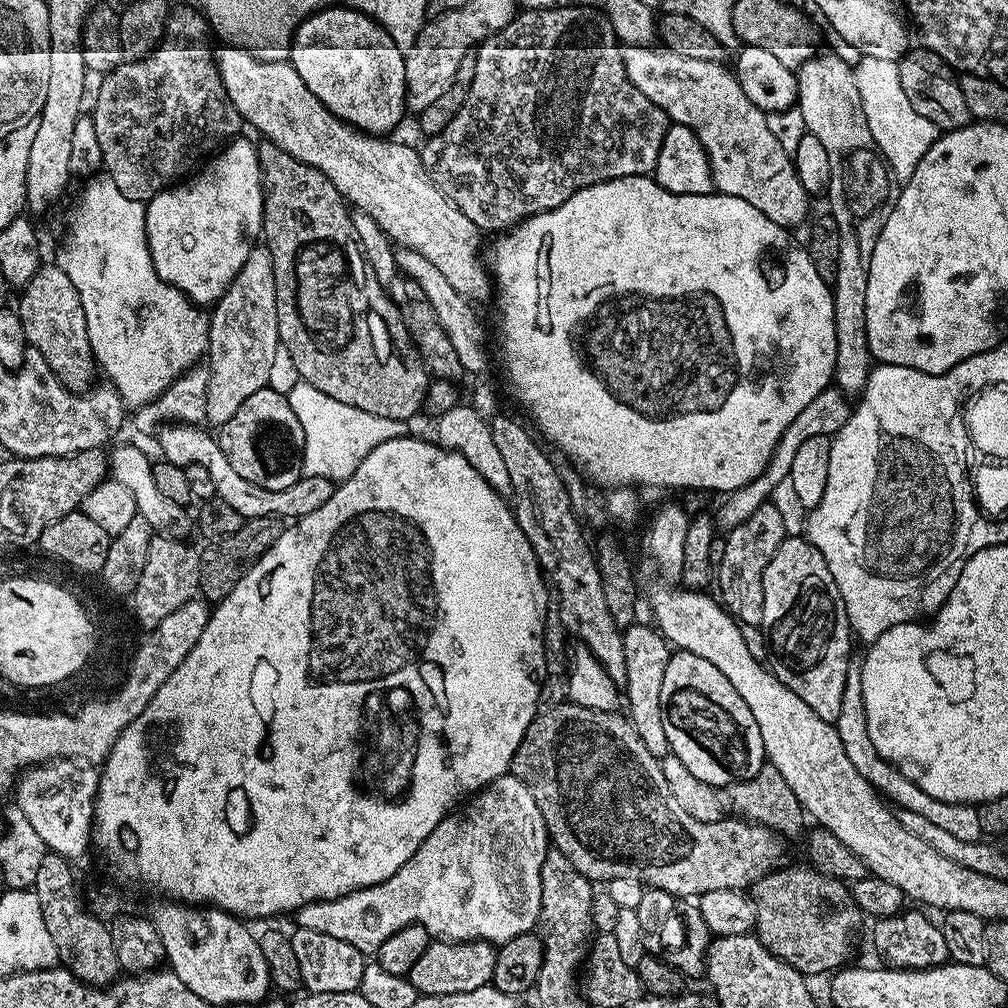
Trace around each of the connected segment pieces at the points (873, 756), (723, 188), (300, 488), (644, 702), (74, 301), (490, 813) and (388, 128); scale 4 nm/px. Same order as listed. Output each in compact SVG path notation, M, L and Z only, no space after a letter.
M852 674L848 677L842 694L842 710L838 710L835 726L838 738L842 738L842 746L846 749L854 770L858 770L858 774L862 774L862 778L866 778L866 782L870 782L870 786L874 786L885 801L891 802L897 809L922 814L928 821L934 822L947 833L954 834L965 842L981 839L982 833L975 807L966 804L947 804L938 798L930 798L930 794L914 786L910 778L906 778L893 764L886 762L878 754L878 750L874 750L874 742L870 742L870 734L866 730L866 710L862 702L862 682L859 675Z
M625 47L623 49L624 65L628 77L654 106L658 106L668 116L672 124L681 124L692 128L694 134L702 142L704 153L708 156L708 165L712 167L712 183L715 191L722 196L740 198L754 206L754 210L762 210L770 222L778 222L778 226L792 230L808 216L808 193L796 173L793 157L782 150L782 142L774 138L770 126L766 126L766 114L746 94L742 94L742 86L736 81L731 71L724 69L723 63L715 64L709 60L699 60L683 56L677 52L659 50L655 47Z
M172 424L163 427L159 436L163 459L167 463L183 469L191 464L205 467L213 479L217 499L229 503L245 519L274 516L279 520L297 520L325 507L335 497L335 483L321 476L304 475L298 482L280 491L266 490L256 483L247 482L246 478L235 473L234 466L226 458L219 441L199 425Z
M637 622L631 628L623 629L624 634L624 660L628 664L626 684L622 692L626 697L627 715L630 717L634 730L642 738L646 750L657 758L669 755L668 741L664 739L662 730L662 706L660 695L662 694L662 674L664 665L667 664L670 655L670 645L655 627L647 628L643 622Z
M45 263L23 287L19 296L20 321L29 345L42 354L46 366L55 372L63 388L77 394L87 393L93 387L92 379L98 376L98 365L86 330L82 298L78 290L74 290L74 282L70 282L59 263Z
M511 774L499 776L493 784L475 793L463 807L438 822L414 855L393 876L386 878L383 887L404 892L404 896L380 896L382 888L378 884L359 888L357 892L333 900L319 900L296 909L295 927L330 934L330 938L350 942L354 950L365 954L374 954L382 942L390 938L390 934L398 934L398 930L411 924L422 925L433 938L443 938L448 942L487 940L493 946L510 942L510 938L518 938L518 934L533 931L541 923L542 866L550 841L538 802L529 799L528 804L520 804L520 791L522 785L518 777Z
M326 8L303 20L292 38L290 63L307 79L316 97L345 124L358 122L365 134L388 134L397 127L388 120L388 104L403 105L405 53L371 16L353 8Z

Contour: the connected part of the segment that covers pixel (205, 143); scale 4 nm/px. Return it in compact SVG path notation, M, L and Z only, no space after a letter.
M180 8L177 12L175 9L169 15L163 41L149 56L127 61L113 72L103 73L101 80L104 81L96 92L96 105L90 108L94 134L98 134L98 146L104 159L103 171L128 200L152 201L157 194L183 181L197 165L241 135L240 115L226 94L217 57L204 41L206 21L193 8Z

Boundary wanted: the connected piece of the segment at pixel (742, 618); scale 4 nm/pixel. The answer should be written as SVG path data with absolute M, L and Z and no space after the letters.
M766 502L726 536L726 554L718 569L718 600L733 620L743 624L762 625L762 574L774 558L774 550L784 541L782 517L771 502Z

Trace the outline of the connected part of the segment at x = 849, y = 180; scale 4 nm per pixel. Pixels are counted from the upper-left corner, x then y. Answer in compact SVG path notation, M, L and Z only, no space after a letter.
M815 55L811 60L800 65L796 72L796 85L798 86L798 107L802 110L807 135L818 138L818 142L822 142L822 147L826 149L826 155L830 157L830 182L826 189L826 197L828 196L828 208L832 211L830 220L836 225L836 233L840 239L838 270L836 282L832 288L834 338L836 339L836 361L832 371L834 384L845 394L852 394L852 392L860 394L868 384L868 373L874 367L866 334L866 286L870 258L874 254L878 234L882 234L882 226L886 226L886 218L892 212L894 176L887 162L884 161L884 156L878 150L878 142L874 142L874 134L870 134L870 122L866 122L866 110L862 110L862 94L858 94L858 82L851 63L847 64L840 56Z

